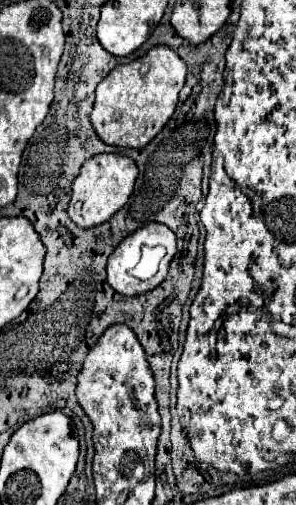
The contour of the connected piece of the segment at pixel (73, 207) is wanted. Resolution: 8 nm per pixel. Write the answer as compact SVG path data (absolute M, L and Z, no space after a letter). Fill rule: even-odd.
M96 154L86 160L72 184L72 198L68 202L68 216L80 228L92 228L110 220L130 198L138 168L132 158L120 154Z

